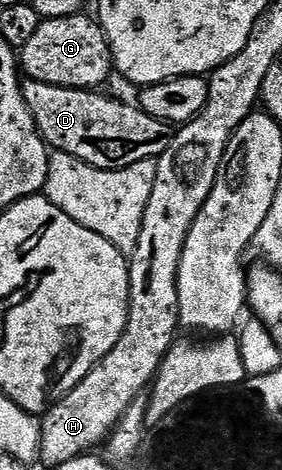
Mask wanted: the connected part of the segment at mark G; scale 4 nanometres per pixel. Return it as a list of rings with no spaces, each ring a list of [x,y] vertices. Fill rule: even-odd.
[[[85,16],[42,20],[39,31],[35,31],[27,47],[19,50],[19,65],[28,80],[68,89],[93,91],[101,87],[108,79],[109,72],[114,72],[113,56],[109,50],[109,40],[101,29],[101,22],[92,16]]]

